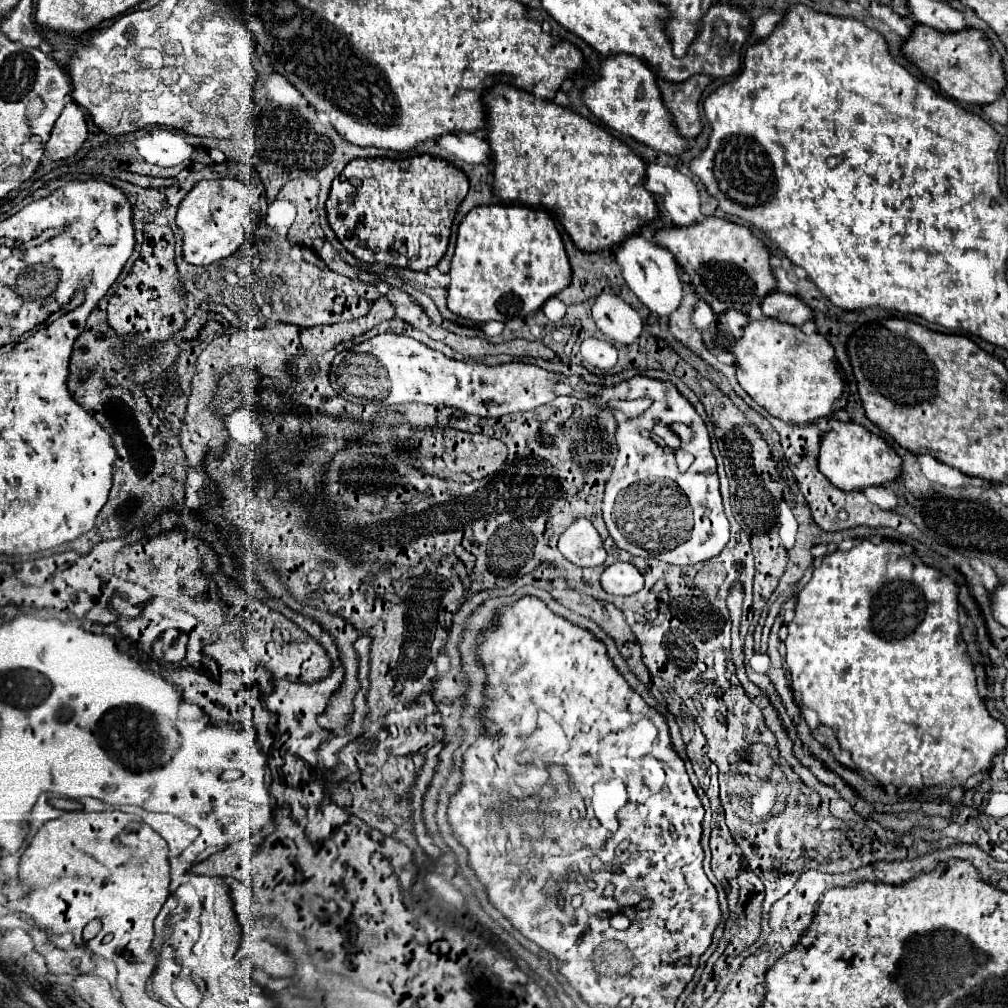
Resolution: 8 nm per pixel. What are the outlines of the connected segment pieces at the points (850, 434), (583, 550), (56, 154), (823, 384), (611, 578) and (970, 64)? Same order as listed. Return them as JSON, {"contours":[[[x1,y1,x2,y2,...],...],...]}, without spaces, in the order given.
{"contours":[[[830,419,830,431,824,435,820,445,818,467,820,471,842,491,862,491,868,487,880,487,884,483,892,483,902,473,902,459,896,451,880,437,870,433,858,423,842,423]],[[576,519,558,541,560,553,578,567,598,567,606,561,606,549,588,519]],[[68,103,52,129,44,155,50,161,68,159,84,145,86,137,88,137,88,127,82,109,74,103]],[[776,319,750,321,744,327,744,337,740,341,730,343,728,349,736,355,738,383,770,415,774,415,786,423,806,425,806,423,812,423,820,417,830,417,830,413,834,413,838,409,838,399,844,393,844,383,838,373,834,347,820,333,804,335,798,327,780,323]],[[616,561,602,573,602,589,612,595,634,595,644,587,642,573,632,563]],[[920,25,912,29,912,35,904,43,904,55,930,79,934,79,940,89,960,101,974,105,994,103,1006,89,1006,73,1002,57,990,47,986,35,978,29,964,29,958,33,942,33,932,27]]]}

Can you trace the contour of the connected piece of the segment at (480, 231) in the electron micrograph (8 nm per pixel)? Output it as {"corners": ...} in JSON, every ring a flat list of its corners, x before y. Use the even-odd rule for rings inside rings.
{"corners":[[482,205,474,207,458,229,458,241,454,259,450,265,450,287,448,287,448,309,464,319,486,323,486,321,510,321,524,319,528,313,538,311,546,299,554,297,570,285,570,263,560,239,560,233,544,209,532,209,524,205]]}

